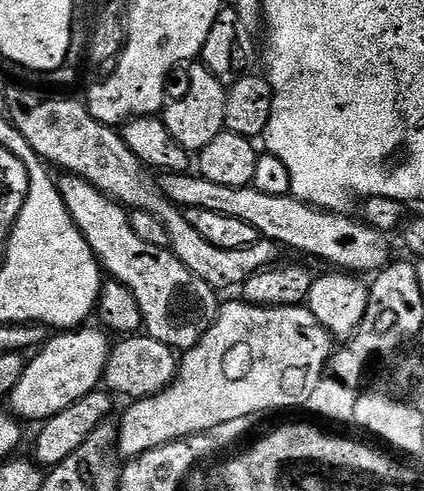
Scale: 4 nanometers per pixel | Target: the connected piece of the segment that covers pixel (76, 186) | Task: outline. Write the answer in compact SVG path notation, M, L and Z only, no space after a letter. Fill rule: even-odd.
M64 175L59 178L60 194L66 203L66 211L74 219L78 231L91 247L96 260L100 262L101 270L111 280L120 281L130 291L134 291L134 299L138 299L138 307L144 320L143 332L149 337L158 339L158 343L166 343L174 351L187 351L194 348L202 339L204 332L212 326L218 312L217 290L211 289L202 279L198 279L184 264L173 255L171 249L150 247L150 243L142 243L142 238L134 231L129 210L112 197L107 197L98 187L94 187L86 179Z

